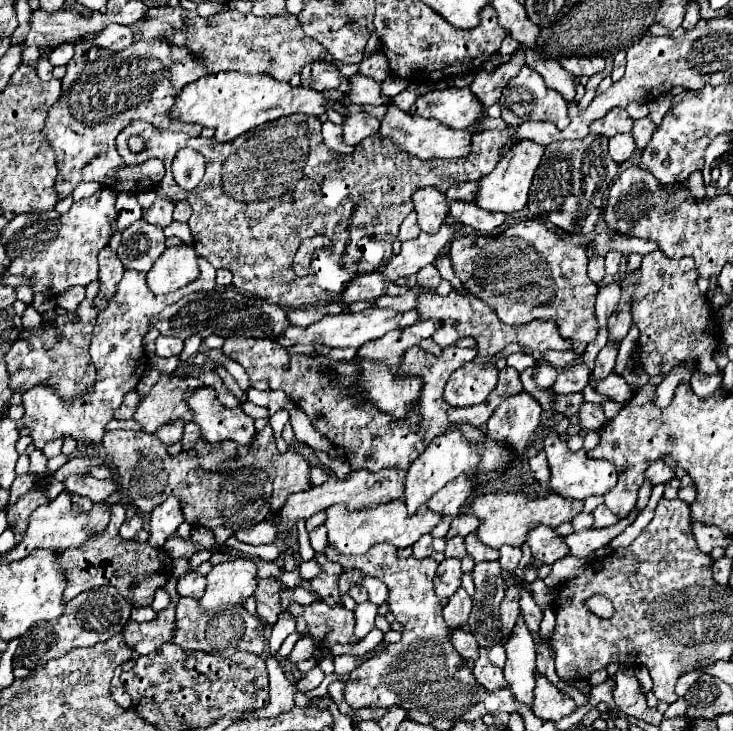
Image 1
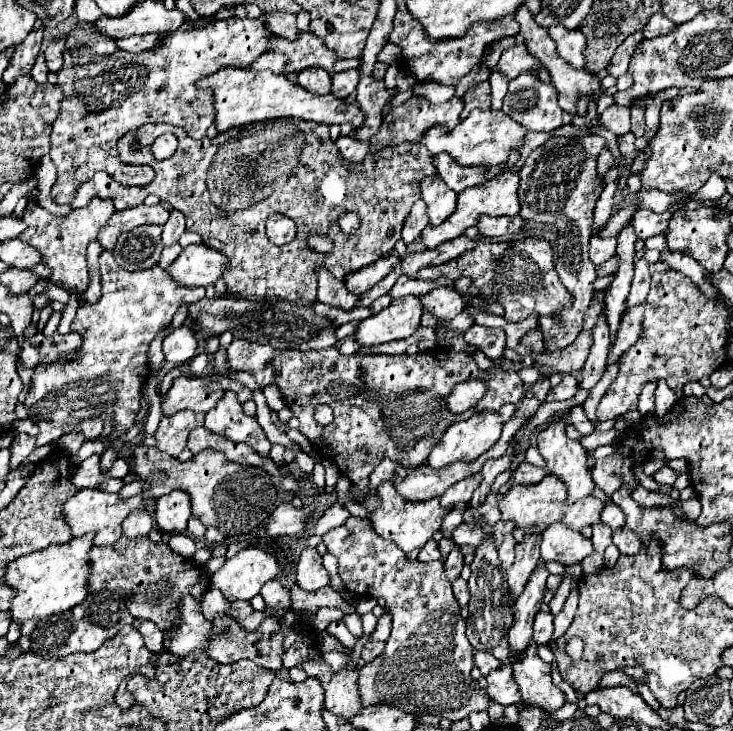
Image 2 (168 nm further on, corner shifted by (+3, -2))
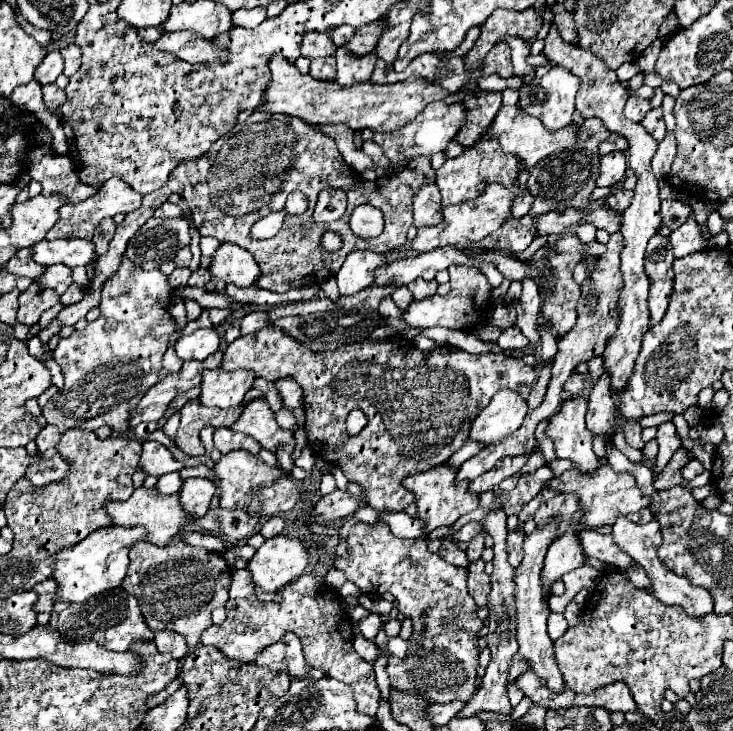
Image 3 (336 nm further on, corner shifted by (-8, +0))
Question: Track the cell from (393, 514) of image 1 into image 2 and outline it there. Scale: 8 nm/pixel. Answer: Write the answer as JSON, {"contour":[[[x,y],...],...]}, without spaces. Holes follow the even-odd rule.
{"contour":[[[391,479],[383,481],[377,491],[379,491],[379,497],[383,503],[371,513],[373,529],[377,531],[377,535],[393,541],[405,553],[409,553],[413,549],[421,549],[433,537],[433,533],[441,527],[443,517],[451,511],[451,507],[441,507],[439,499],[431,499],[425,503],[405,503],[405,499],[401,499],[401,495],[397,495]]]}

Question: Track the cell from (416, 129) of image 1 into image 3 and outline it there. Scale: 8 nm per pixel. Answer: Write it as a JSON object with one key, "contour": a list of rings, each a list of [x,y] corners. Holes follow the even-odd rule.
{"contour":[[[502,105],[498,115],[494,117],[494,121],[490,123],[490,127],[486,129],[486,135],[490,139],[496,139],[504,151],[504,155],[514,155],[518,157],[524,165],[534,167],[542,157],[554,153],[554,151],[562,151],[568,149],[570,145],[574,145],[576,139],[584,139],[584,135],[576,137],[576,129],[578,125],[568,125],[568,129],[560,129],[560,131],[548,131],[536,117],[526,115],[520,111],[518,105],[514,107],[506,107]]]}

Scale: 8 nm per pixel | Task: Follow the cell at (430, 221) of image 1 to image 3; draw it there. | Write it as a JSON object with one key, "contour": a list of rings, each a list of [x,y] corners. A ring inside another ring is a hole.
{"contour":[[[480,137],[470,149],[466,149],[466,153],[462,157],[456,159],[448,159],[438,171],[436,171],[436,185],[440,189],[442,195],[442,205],[456,205],[456,203],[464,203],[464,201],[472,201],[476,199],[486,183],[502,183],[502,185],[510,185],[514,179],[518,179],[518,171],[520,171],[522,163],[516,157],[504,157],[504,153],[500,153],[500,147],[496,145],[496,141],[484,141],[484,137]]]}

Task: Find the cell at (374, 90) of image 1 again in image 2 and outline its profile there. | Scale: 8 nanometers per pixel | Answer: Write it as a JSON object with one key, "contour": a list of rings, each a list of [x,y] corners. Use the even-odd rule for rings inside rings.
{"contour":[[[351,69],[351,71],[341,71],[341,73],[333,73],[333,87],[331,93],[337,95],[339,99],[347,99],[351,93],[355,93],[357,83],[359,83],[359,71]]]}

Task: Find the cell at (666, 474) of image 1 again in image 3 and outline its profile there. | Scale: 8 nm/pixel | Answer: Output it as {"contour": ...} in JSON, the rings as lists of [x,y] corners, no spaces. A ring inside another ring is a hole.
{"contour":[[[690,459],[684,467],[682,467],[682,477],[686,479],[686,481],[692,481],[696,475],[700,475],[704,471],[704,465],[698,461],[698,459]]]}

